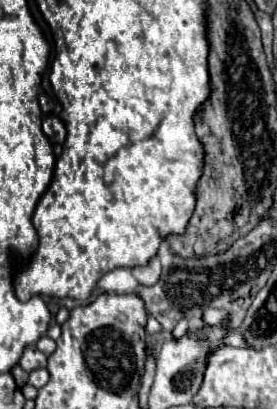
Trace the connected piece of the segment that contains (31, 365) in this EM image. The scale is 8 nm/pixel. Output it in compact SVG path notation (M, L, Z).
M26 346L24 354L18 362L26 372L32 372L36 368L46 368L46 356L36 346Z

